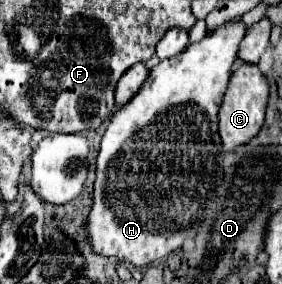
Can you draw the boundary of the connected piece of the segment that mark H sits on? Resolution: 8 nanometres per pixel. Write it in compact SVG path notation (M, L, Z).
M227 22L219 30L207 34L201 42L189 44L179 56L161 60L149 70L139 92L115 110L101 138L97 176L93 184L93 206L85 218L83 232L85 242L91 244L95 254L113 256L139 268L179 250L183 242L191 238L191 228L195 236L215 202L217 186L223 180L223 146L217 130L217 112L243 34L243 22Z

